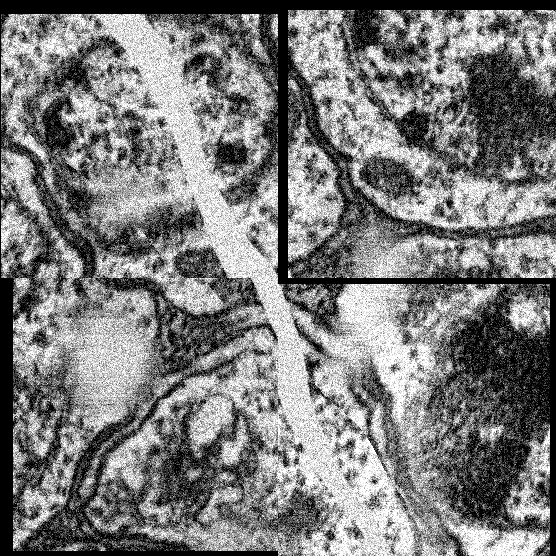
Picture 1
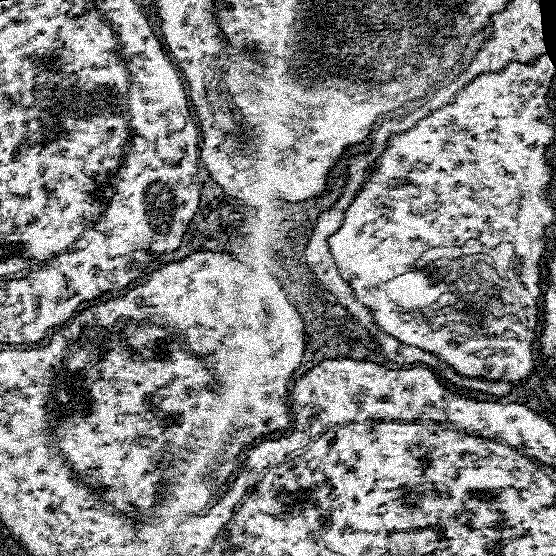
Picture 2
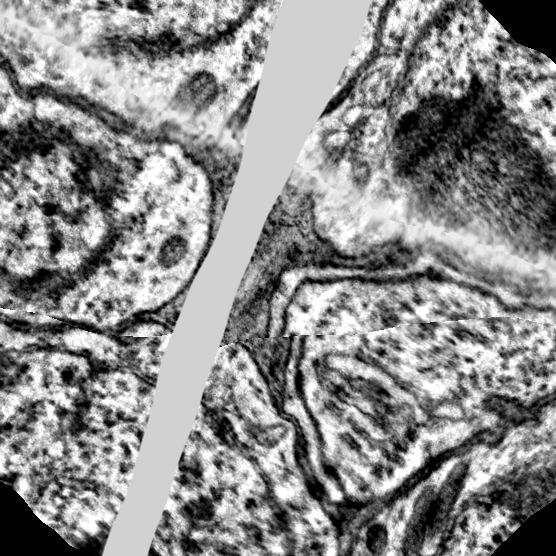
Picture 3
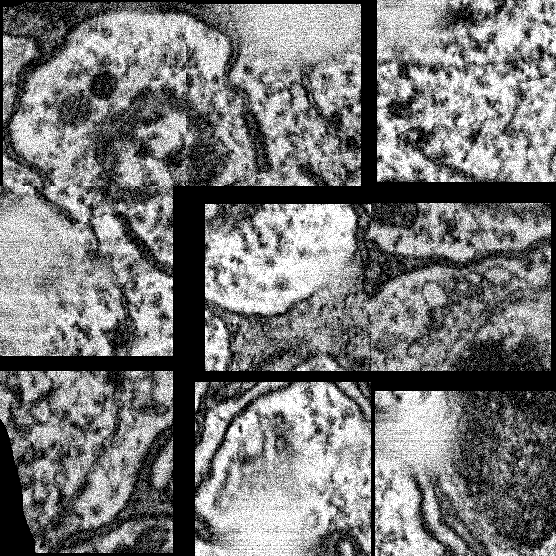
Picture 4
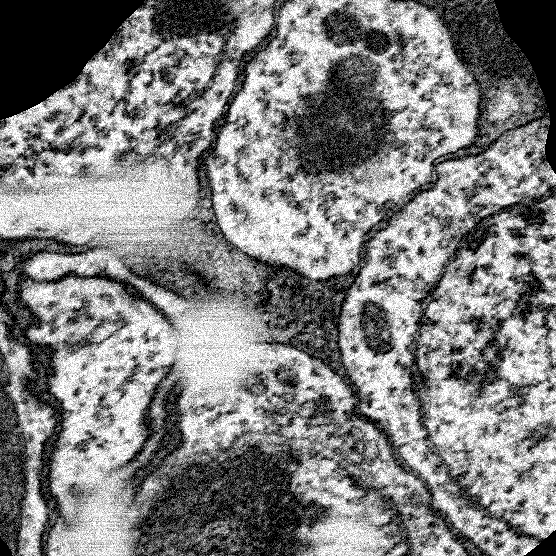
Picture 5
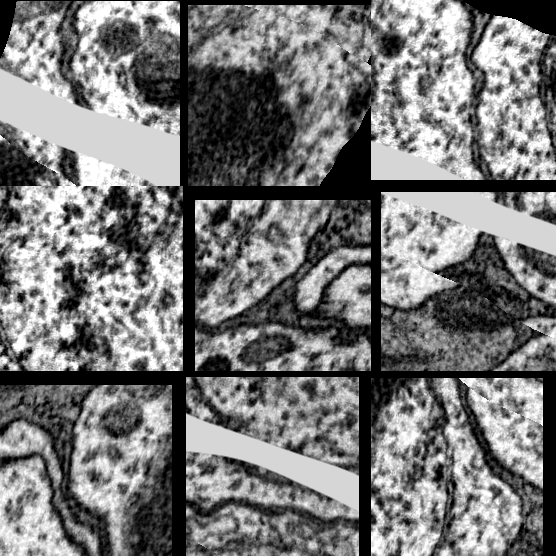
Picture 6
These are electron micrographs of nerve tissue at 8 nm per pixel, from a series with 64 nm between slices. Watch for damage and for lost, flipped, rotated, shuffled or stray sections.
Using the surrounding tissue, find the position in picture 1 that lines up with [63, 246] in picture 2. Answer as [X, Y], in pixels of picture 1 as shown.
[360, 80]

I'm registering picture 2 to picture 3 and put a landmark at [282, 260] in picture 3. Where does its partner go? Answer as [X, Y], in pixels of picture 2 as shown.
[301, 252]

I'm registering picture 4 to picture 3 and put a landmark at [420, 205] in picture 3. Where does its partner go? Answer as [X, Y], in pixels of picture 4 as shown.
[468, 416]

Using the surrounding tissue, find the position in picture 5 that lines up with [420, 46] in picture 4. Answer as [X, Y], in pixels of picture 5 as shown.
[546, 310]

